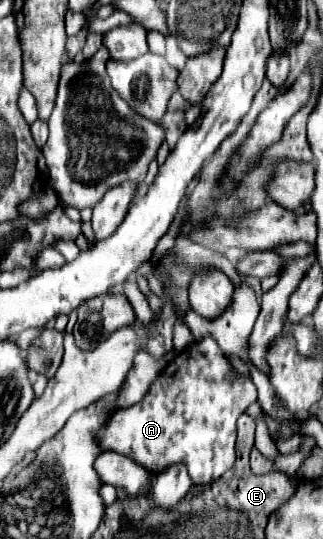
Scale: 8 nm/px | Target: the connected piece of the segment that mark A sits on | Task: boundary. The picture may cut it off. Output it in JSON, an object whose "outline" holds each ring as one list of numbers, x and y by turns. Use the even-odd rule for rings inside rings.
{"outline":[[205,336,203,340,197,340,189,348,179,352,169,362,169,366,151,384,149,394,139,404,129,406,125,410,117,410,107,428,99,432,99,440,105,450,111,448,111,452,129,456,155,474,163,472,163,468,171,464,183,462,187,464,189,476,195,486,211,484,235,464,235,422,253,402,257,402,257,386,253,384,253,380,233,368,233,364,227,360,213,336]]}

